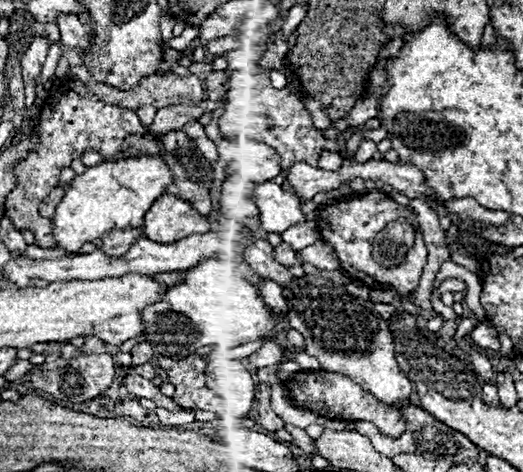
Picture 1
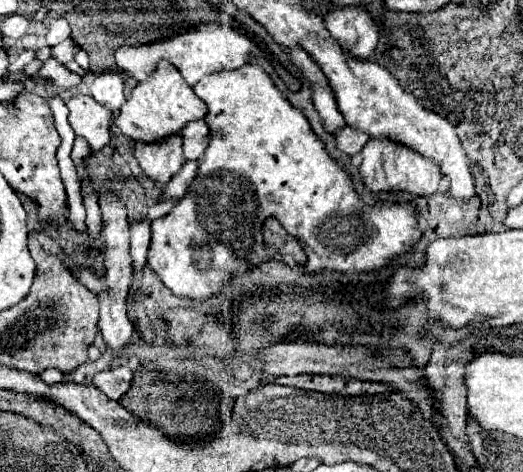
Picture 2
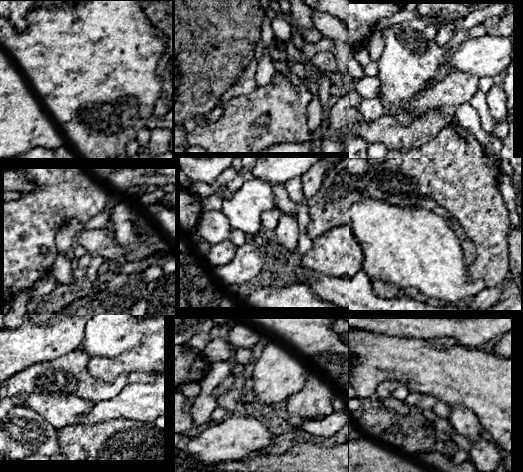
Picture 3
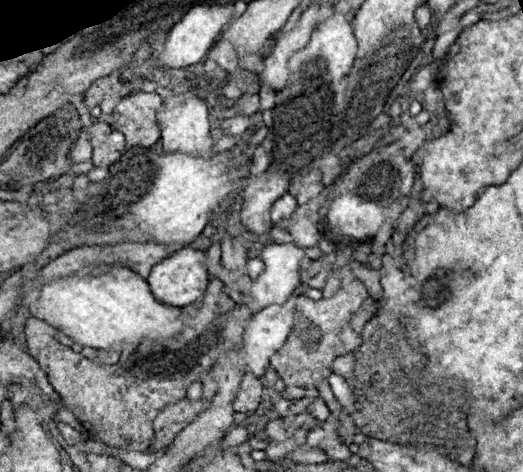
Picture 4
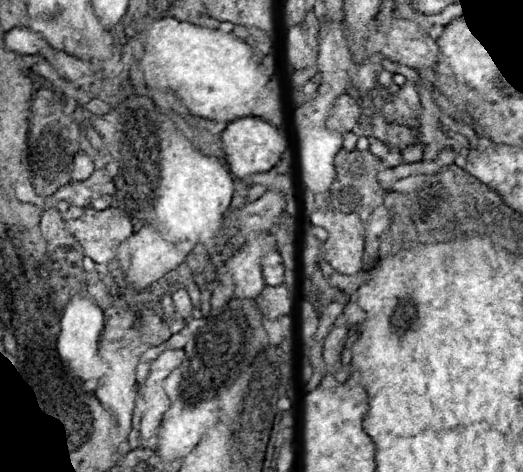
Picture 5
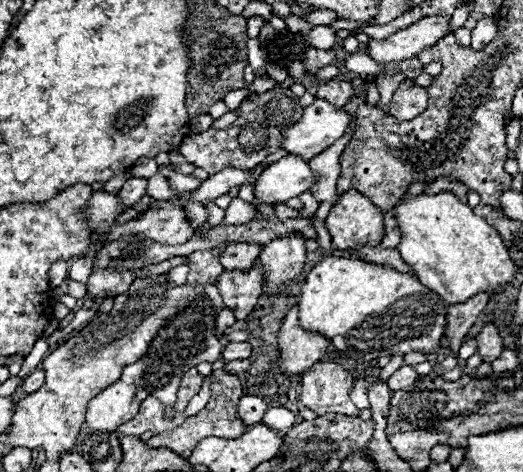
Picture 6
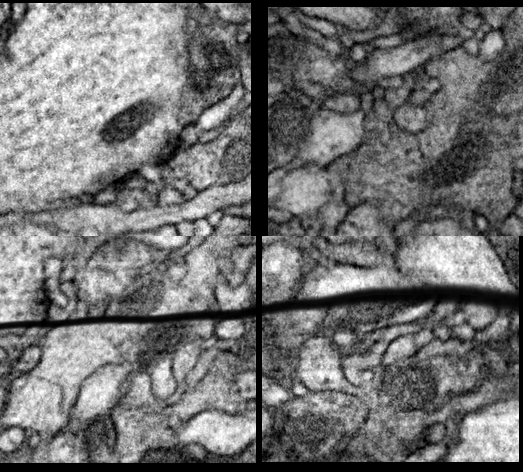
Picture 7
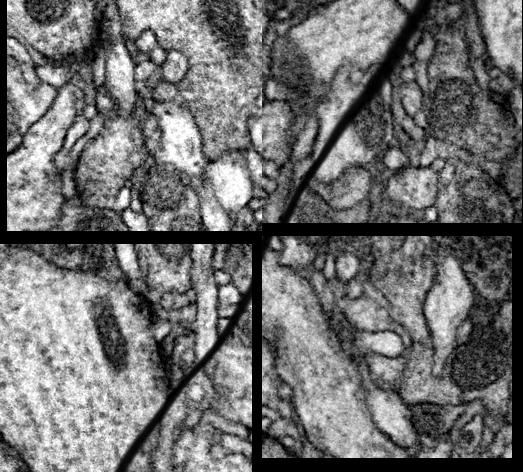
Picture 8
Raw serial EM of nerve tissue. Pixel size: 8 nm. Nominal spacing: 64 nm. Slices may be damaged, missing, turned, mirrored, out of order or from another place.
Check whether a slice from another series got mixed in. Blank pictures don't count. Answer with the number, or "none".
2

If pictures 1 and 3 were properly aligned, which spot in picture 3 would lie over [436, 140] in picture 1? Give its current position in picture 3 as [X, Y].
[90, 118]

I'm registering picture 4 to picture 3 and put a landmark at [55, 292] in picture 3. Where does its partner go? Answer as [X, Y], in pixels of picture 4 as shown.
[425, 68]

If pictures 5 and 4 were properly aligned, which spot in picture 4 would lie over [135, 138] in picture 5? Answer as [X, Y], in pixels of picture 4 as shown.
[95, 208]

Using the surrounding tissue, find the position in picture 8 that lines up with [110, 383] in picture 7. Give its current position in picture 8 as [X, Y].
[376, 396]

